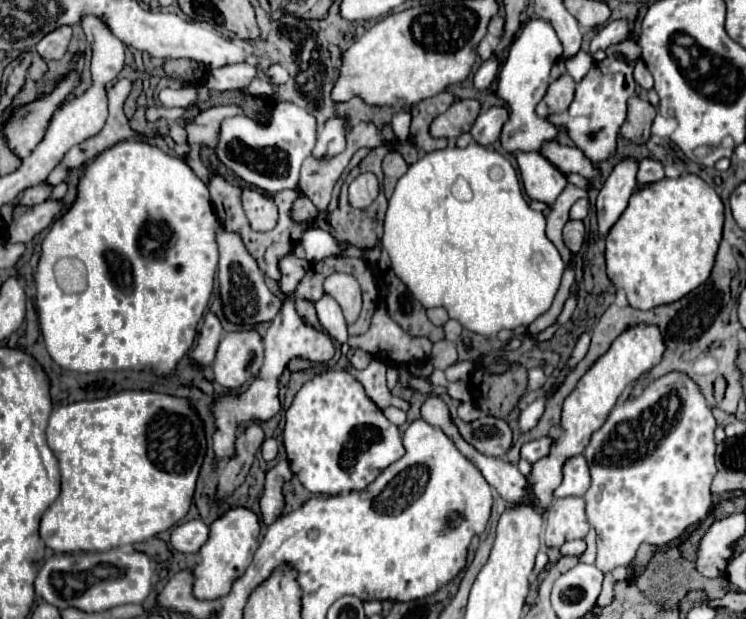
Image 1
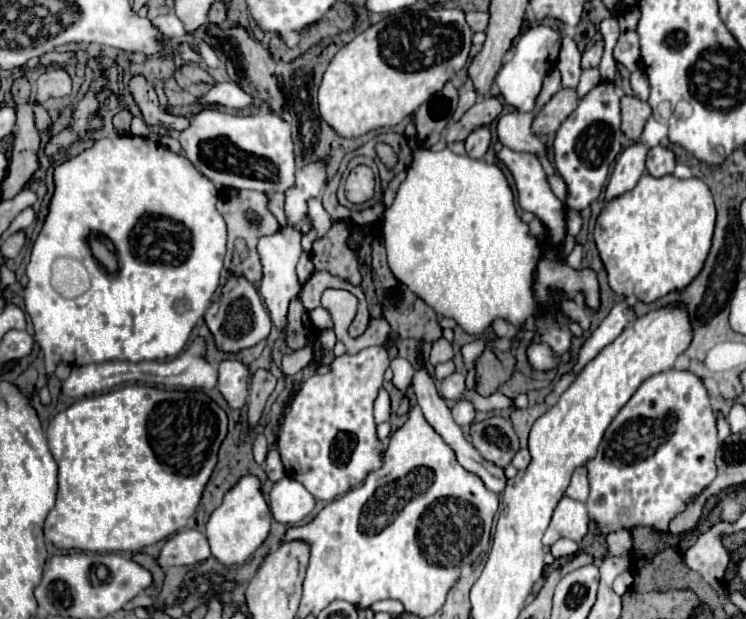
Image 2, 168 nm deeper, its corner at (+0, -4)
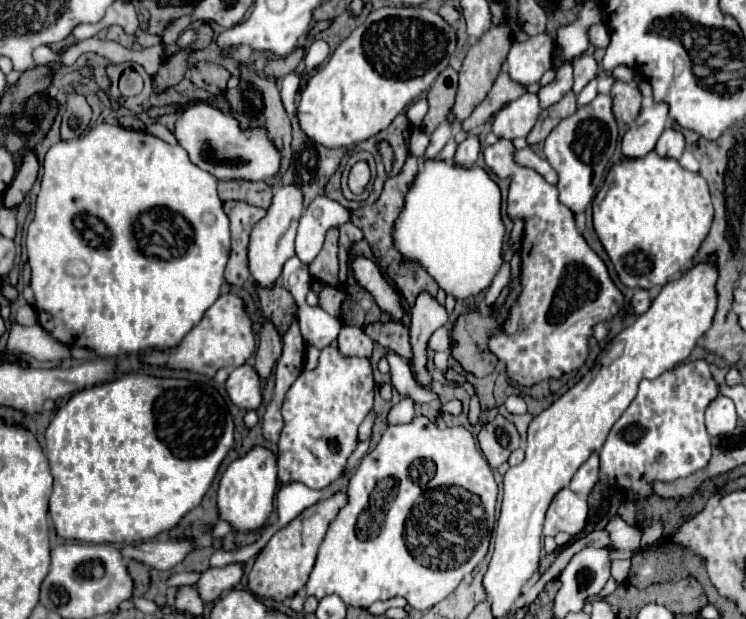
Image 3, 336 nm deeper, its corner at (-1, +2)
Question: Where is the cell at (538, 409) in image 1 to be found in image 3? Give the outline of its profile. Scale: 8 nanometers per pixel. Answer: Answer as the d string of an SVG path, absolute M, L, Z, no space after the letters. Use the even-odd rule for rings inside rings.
M635 290L635 296L631 300L635 314L643 314L651 306L651 296L649 290Z

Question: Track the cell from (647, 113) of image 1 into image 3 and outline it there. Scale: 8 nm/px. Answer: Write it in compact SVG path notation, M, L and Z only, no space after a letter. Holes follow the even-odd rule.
M615 80L611 88L611 100L613 100L613 114L617 120L629 124L637 118L641 110L641 92L637 86Z

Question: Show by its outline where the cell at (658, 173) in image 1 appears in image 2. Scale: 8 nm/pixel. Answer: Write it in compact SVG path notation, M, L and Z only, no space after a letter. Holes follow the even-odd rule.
M656 146L648 152L648 158L646 158L646 170L650 176L654 178L660 178L660 176L666 176L666 174L672 174L674 170L674 154L668 150L668 148L662 148L662 146Z

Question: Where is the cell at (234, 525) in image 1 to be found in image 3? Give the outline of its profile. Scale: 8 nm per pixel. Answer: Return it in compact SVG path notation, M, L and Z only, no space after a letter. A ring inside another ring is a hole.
M253 446L245 456L237 458L225 470L219 482L219 514L239 532L261 528L273 510L277 492L277 454L263 446Z

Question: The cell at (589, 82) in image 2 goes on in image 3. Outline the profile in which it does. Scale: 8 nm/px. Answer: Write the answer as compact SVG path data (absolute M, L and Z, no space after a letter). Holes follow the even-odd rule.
M597 78L593 80L593 82L589 82L583 90L581 90L581 94L577 96L577 104L579 106L583 106L583 104L589 104L593 98L597 96Z

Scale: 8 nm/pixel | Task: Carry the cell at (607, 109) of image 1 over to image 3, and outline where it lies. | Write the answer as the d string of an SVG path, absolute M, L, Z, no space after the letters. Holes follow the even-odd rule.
M599 94L591 104L577 108L577 112L565 120L561 120L553 132L547 136L543 144L543 154L547 162L553 166L553 170L559 176L557 190L559 200L571 208L573 212L583 212L603 178L605 168L609 166L609 160L615 152L617 144L617 122L611 110L611 96Z

